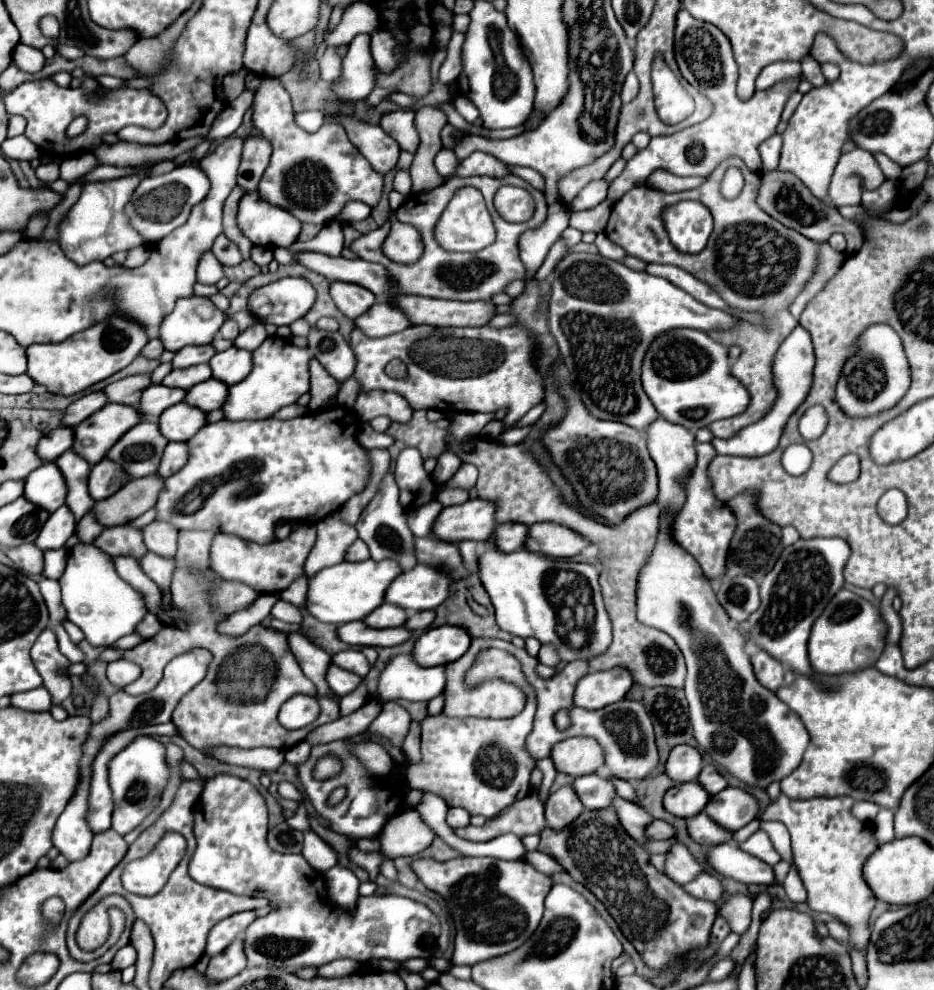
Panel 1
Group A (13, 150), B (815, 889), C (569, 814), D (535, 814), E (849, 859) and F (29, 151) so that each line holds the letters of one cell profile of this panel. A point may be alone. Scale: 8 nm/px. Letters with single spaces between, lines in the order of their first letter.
A F
B E
C
D

